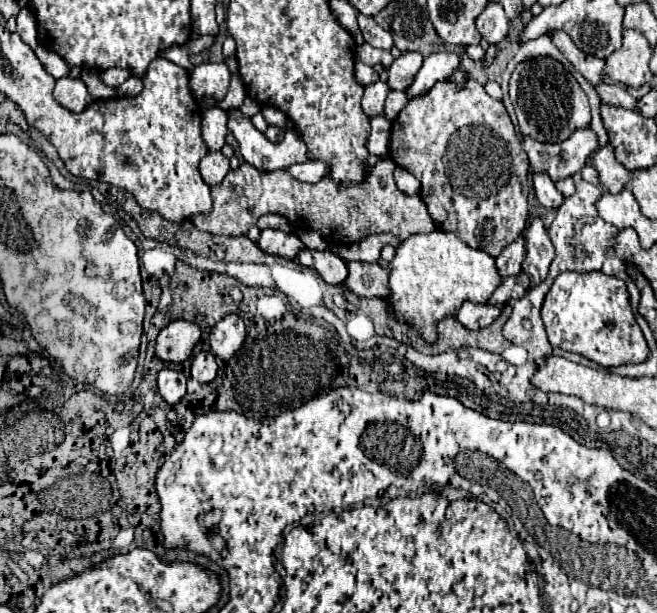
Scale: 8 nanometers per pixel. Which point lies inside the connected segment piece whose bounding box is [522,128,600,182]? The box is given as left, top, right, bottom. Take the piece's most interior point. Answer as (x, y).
(561, 160)

